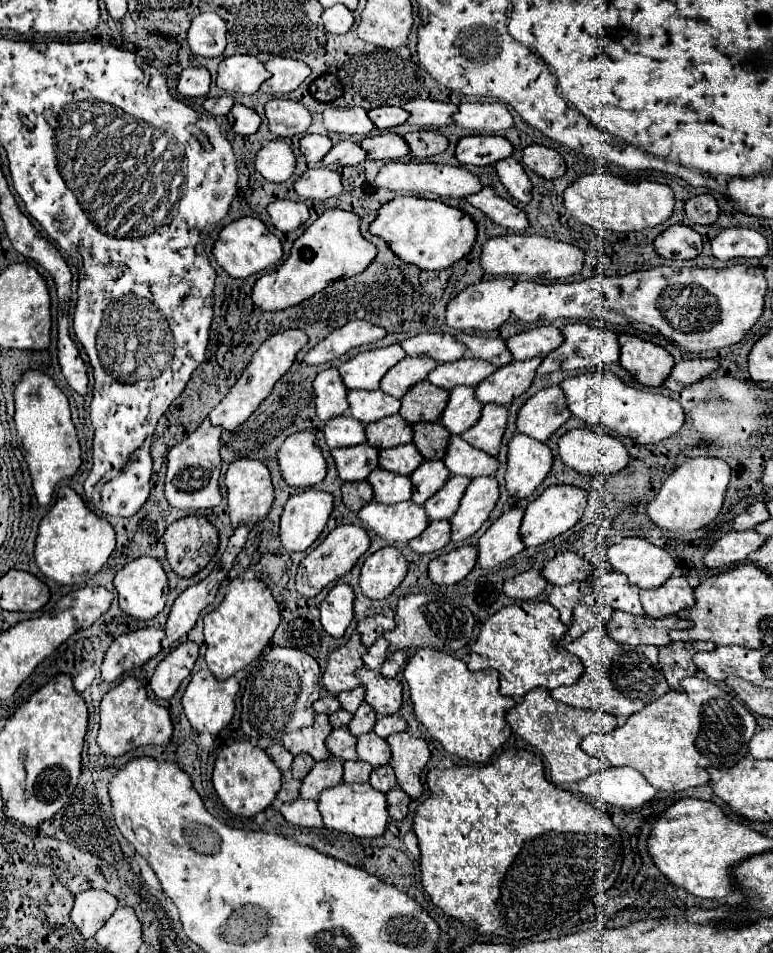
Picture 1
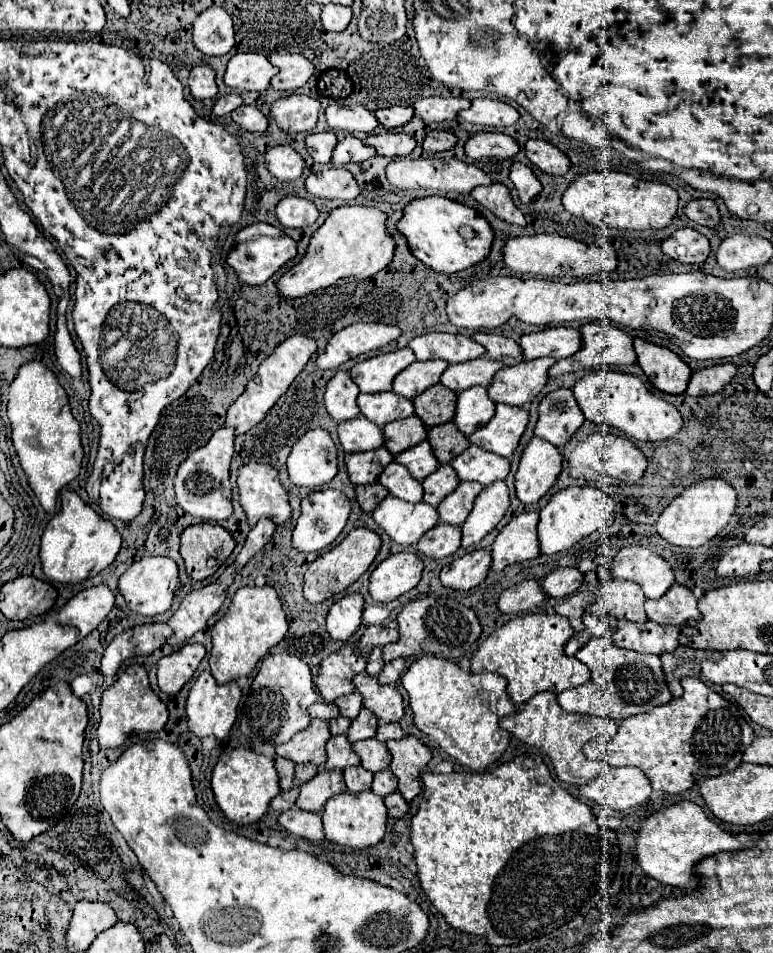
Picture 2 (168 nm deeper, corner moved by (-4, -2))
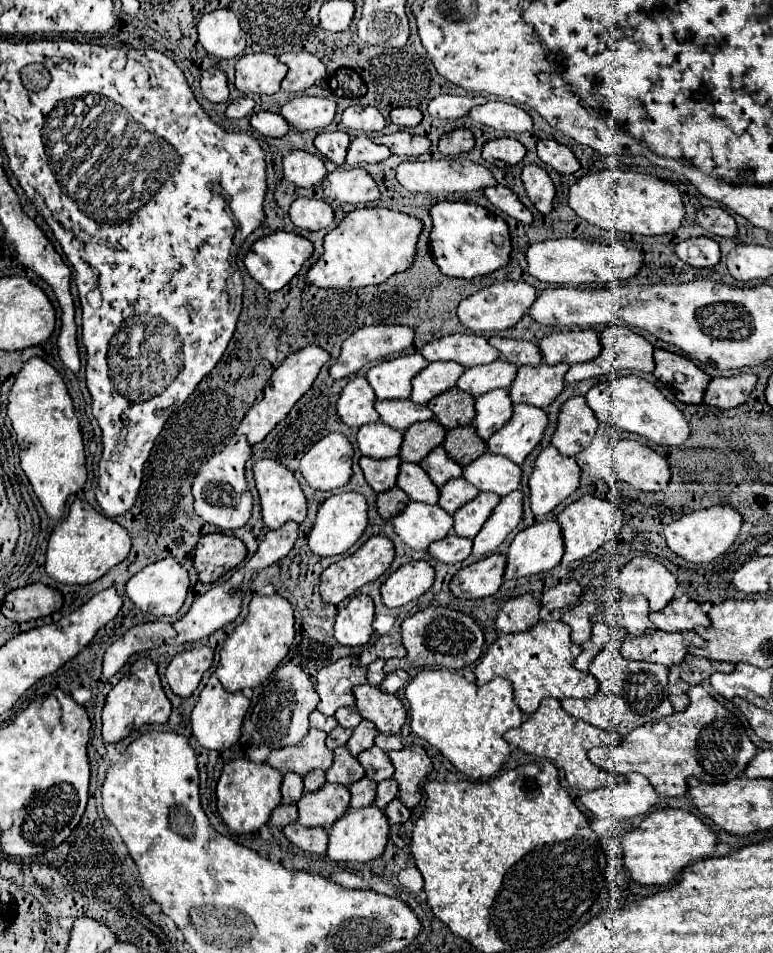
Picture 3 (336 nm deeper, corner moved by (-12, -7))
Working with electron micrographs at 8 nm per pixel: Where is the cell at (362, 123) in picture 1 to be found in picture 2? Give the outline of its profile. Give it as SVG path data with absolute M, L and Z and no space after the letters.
M332 103L326 109L326 121L336 131L346 133L372 133L378 127L378 119L362 105L342 107Z

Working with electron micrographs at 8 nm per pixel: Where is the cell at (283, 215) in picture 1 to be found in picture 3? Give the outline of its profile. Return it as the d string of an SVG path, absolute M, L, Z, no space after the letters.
M298 198L290 206L290 220L300 230L322 230L334 222L334 212L326 200Z

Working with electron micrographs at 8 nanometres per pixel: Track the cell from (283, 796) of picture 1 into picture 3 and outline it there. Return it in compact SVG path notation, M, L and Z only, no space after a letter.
M280 804L270 816L272 826L286 826L286 824L292 824L296 820L298 820L296 804Z

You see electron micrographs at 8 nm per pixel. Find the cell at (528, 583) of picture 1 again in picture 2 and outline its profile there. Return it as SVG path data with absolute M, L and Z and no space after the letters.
M528 579L528 581L522 581L522 583L502 591L502 595L498 599L498 609L500 609L500 613L506 613L506 615L518 615L518 613L532 611L544 599L546 599L546 595L544 595L542 587L538 585L538 581Z

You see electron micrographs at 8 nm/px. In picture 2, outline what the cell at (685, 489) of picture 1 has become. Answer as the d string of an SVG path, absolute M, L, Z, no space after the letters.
M710 477L688 487L680 497L676 497L662 511L656 523L656 531L662 539L676 547L702 547L728 525L730 517L734 515L734 509L736 509L734 489L724 479Z

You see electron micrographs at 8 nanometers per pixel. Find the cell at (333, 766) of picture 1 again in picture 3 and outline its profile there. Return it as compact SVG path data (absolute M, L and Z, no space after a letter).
M326 784L316 792L306 792L298 806L298 822L302 826L322 826L330 830L330 826L344 814L350 804L350 790L340 784Z

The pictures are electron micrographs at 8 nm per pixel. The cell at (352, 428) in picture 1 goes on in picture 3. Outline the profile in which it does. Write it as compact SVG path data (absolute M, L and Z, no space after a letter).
M372 422L364 424L358 434L358 448L364 456L370 458L390 458L398 456L400 444L402 444L402 432L396 432L394 428L382 424L382 422Z

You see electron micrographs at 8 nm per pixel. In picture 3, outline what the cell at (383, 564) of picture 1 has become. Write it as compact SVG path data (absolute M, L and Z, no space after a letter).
M408 562L392 572L382 584L382 600L388 608L398 608L422 596L434 582L434 568L428 562Z

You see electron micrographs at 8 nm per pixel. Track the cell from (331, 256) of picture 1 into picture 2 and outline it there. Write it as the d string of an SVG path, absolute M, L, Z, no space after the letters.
M344 205L334 209L324 221L324 225L314 231L304 259L280 277L278 289L282 297L304 297L316 289L336 285L340 279L362 281L382 271L392 261L396 249L396 241L388 235L386 221L388 215L376 207Z

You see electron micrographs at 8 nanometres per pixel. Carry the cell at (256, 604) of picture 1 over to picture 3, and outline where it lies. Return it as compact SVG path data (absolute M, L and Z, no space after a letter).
M254 596L248 604L248 614L242 624L234 628L234 632L226 638L220 650L220 662L216 666L216 676L228 692L238 692L244 688L256 688L272 670L284 660L294 640L294 614L292 606L286 598L272 596Z

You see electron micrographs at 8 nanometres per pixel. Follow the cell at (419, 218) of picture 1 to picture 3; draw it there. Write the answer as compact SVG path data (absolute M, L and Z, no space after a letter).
M438 202L430 208L430 218L430 254L442 274L470 280L508 264L512 244L508 226L500 216L470 202Z

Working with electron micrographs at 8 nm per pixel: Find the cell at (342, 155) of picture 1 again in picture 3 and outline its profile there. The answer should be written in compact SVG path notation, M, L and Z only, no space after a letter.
M356 136L348 146L346 164L348 166L362 166L362 164L372 164L372 162L382 162L390 154L392 152L386 146L374 144L368 136Z

